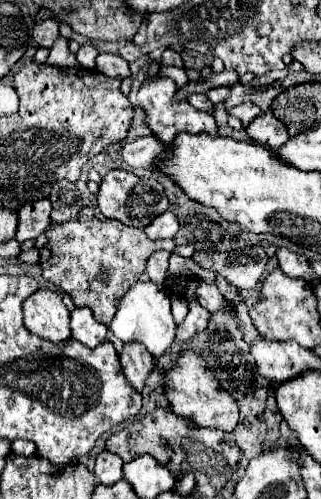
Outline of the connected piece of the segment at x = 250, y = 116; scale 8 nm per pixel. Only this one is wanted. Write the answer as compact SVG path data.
M240 104L240 106L234 106L228 110L232 116L236 116L240 122L242 122L242 128L246 128L262 110L256 106L256 104Z

